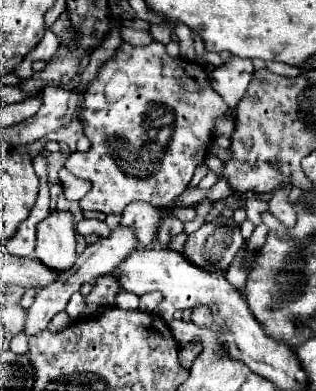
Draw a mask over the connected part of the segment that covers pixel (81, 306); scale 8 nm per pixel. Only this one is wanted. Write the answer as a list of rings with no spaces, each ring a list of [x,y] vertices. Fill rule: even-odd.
[[[76,292],[75,295],[69,299],[69,305],[67,305],[67,309],[65,309],[65,311],[67,311],[73,319],[77,319],[85,308],[86,304],[83,296],[80,292]]]

